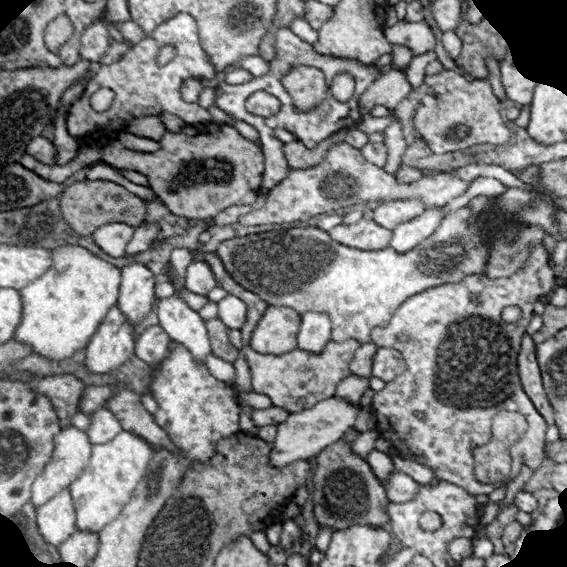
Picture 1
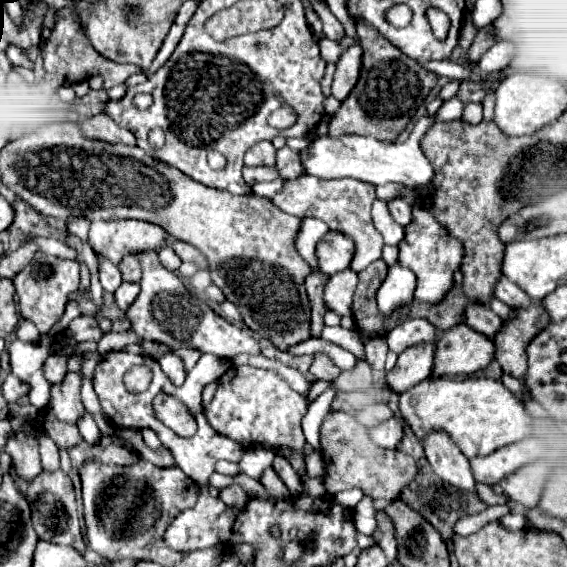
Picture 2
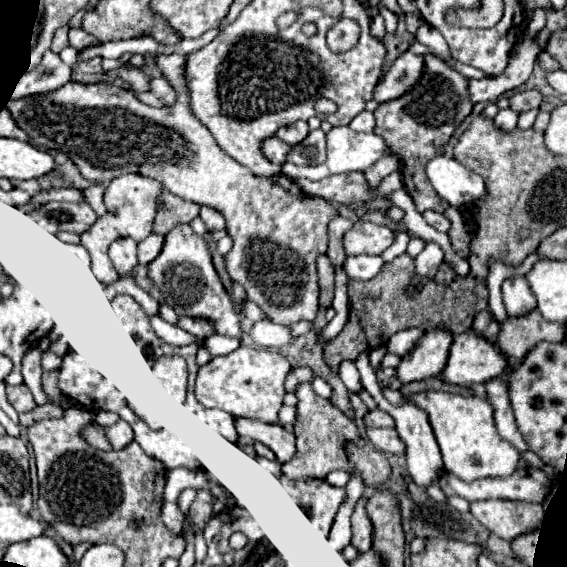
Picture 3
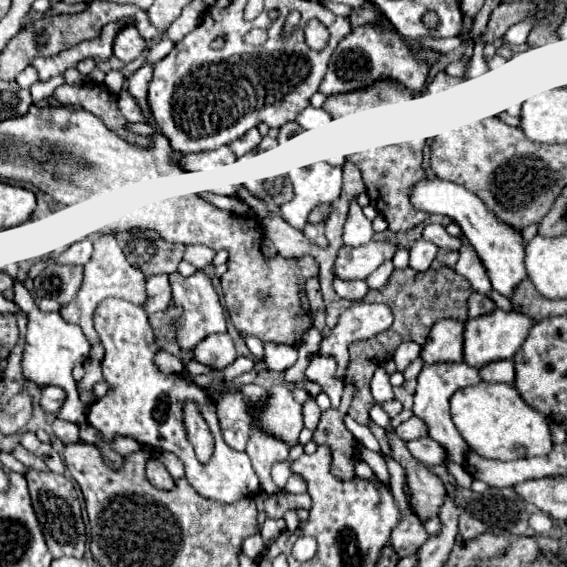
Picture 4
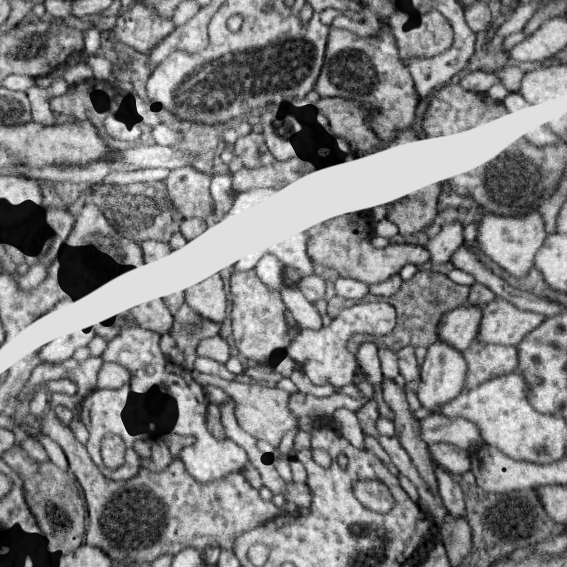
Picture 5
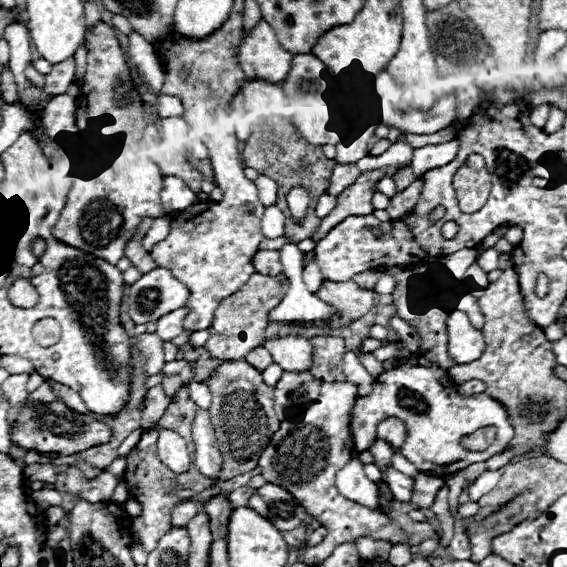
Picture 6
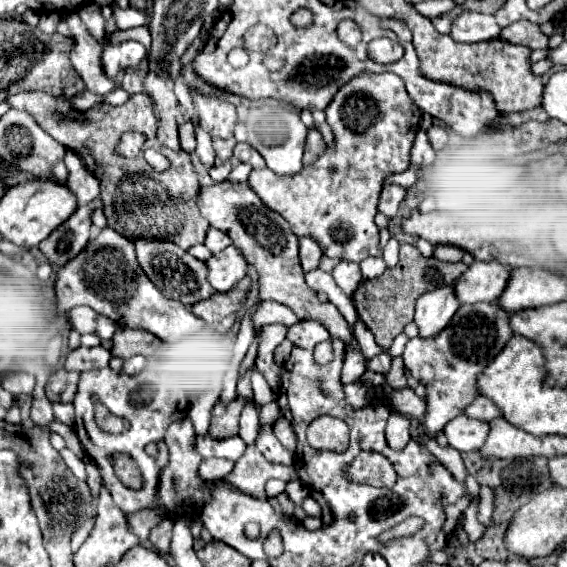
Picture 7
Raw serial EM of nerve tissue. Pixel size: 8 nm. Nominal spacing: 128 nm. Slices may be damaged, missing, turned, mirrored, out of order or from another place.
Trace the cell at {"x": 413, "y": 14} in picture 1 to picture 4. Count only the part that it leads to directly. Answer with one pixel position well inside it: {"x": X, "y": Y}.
{"x": 51, "y": 398}

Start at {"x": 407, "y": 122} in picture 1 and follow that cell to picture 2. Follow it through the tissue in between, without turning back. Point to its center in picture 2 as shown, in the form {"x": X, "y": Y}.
{"x": 108, "y": 309}

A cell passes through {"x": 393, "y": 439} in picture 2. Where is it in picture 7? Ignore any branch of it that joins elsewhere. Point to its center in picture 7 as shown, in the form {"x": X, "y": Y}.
{"x": 465, "y": 434}

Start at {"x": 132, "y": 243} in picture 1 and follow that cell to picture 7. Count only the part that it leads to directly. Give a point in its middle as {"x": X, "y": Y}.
{"x": 483, "y": 409}

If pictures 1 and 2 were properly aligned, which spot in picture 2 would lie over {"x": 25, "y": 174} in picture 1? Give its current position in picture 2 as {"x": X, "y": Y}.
{"x": 393, "y": 542}

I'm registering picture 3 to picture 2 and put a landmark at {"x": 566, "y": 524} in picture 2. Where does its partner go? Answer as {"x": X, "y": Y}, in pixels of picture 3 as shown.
{"x": 525, "y": 564}

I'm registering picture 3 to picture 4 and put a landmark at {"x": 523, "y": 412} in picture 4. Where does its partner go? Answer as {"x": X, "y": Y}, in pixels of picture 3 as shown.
{"x": 502, "y": 428}

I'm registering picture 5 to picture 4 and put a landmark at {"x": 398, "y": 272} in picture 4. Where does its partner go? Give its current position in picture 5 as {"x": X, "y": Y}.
{"x": 401, "y": 276}

